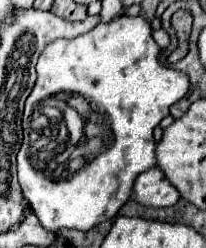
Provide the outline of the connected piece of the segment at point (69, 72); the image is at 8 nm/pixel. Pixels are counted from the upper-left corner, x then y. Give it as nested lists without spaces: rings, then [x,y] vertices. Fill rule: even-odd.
[[[118,16],[116,20],[102,22],[94,30],[76,36],[72,40],[54,40],[48,44],[36,64],[36,84],[26,98],[24,104],[24,116],[22,116],[22,126],[24,126],[24,142],[18,150],[18,180],[22,184],[24,198],[30,202],[32,212],[38,216],[40,224],[56,232],[60,228],[78,228],[78,230],[90,230],[92,226],[114,218],[122,204],[130,198],[132,194],[132,184],[136,176],[156,164],[156,154],[154,154],[154,128],[160,124],[160,120],[170,112],[170,106],[178,102],[184,94],[186,88],[190,86],[188,76],[172,66],[162,66],[160,64],[160,46],[152,38],[152,26],[150,20],[144,16]],[[59,93],[78,94],[86,96],[86,100],[94,106],[98,106],[108,118],[110,118],[110,130],[114,140],[112,142],[102,142],[96,144],[98,150],[84,152],[80,156],[80,148],[86,146],[76,146],[76,150],[56,150],[56,148],[38,148],[30,140],[30,112],[38,108],[38,104],[46,96],[56,96]]]

